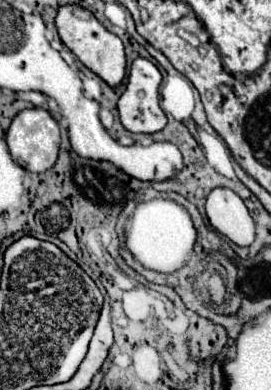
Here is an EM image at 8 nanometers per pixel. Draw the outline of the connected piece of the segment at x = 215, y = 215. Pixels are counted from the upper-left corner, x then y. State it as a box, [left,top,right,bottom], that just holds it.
[207,189,255,247]

